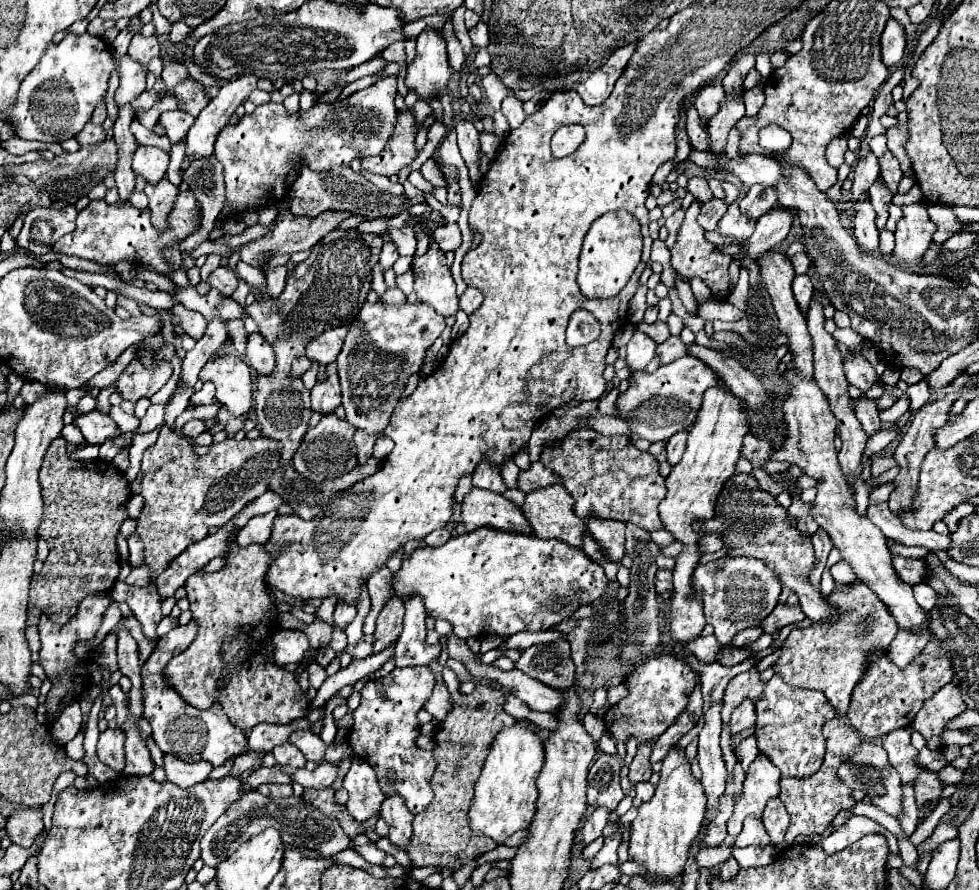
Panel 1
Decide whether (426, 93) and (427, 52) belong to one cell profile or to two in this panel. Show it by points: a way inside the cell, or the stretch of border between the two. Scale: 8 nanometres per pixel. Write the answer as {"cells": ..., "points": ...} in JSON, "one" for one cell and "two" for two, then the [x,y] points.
{"cells":"one","points":[[427,73]]}

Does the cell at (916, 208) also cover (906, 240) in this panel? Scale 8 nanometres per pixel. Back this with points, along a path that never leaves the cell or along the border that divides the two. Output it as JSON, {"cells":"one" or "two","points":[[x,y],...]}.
{"cells":"one","points":[[909,242]]}

